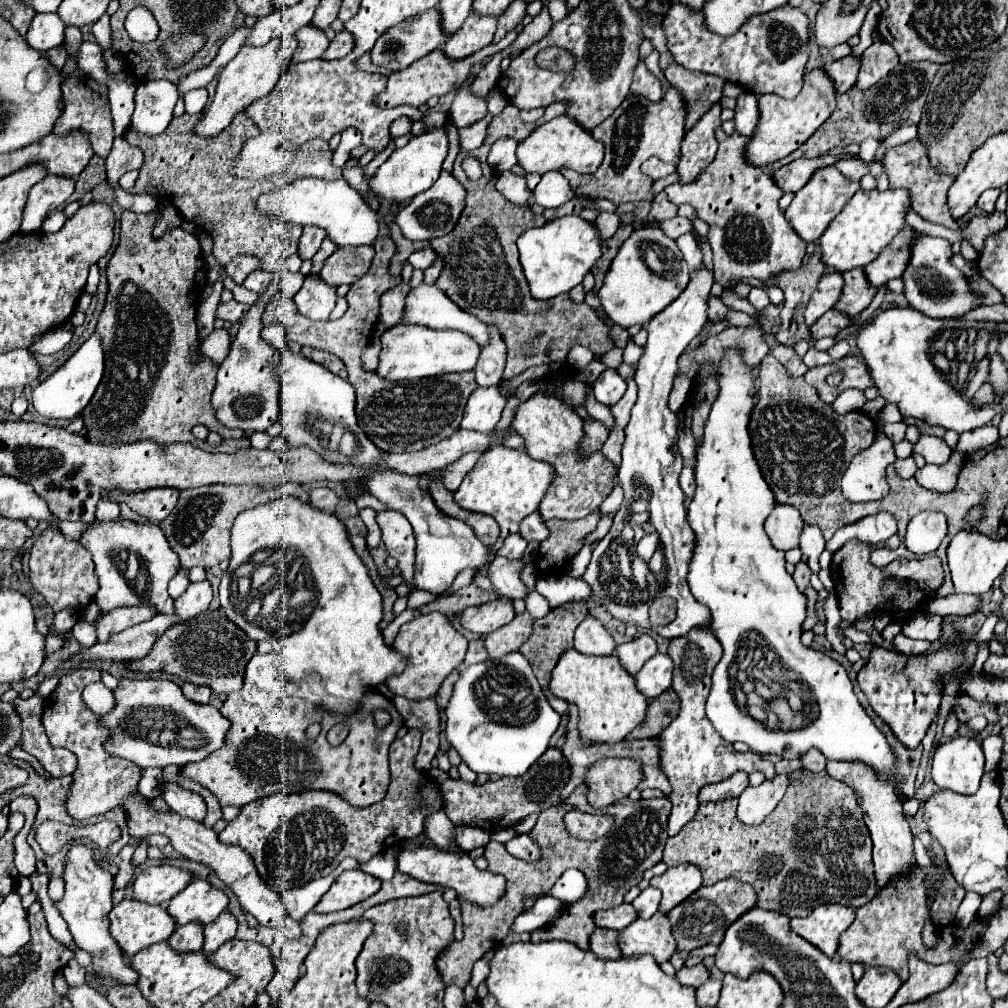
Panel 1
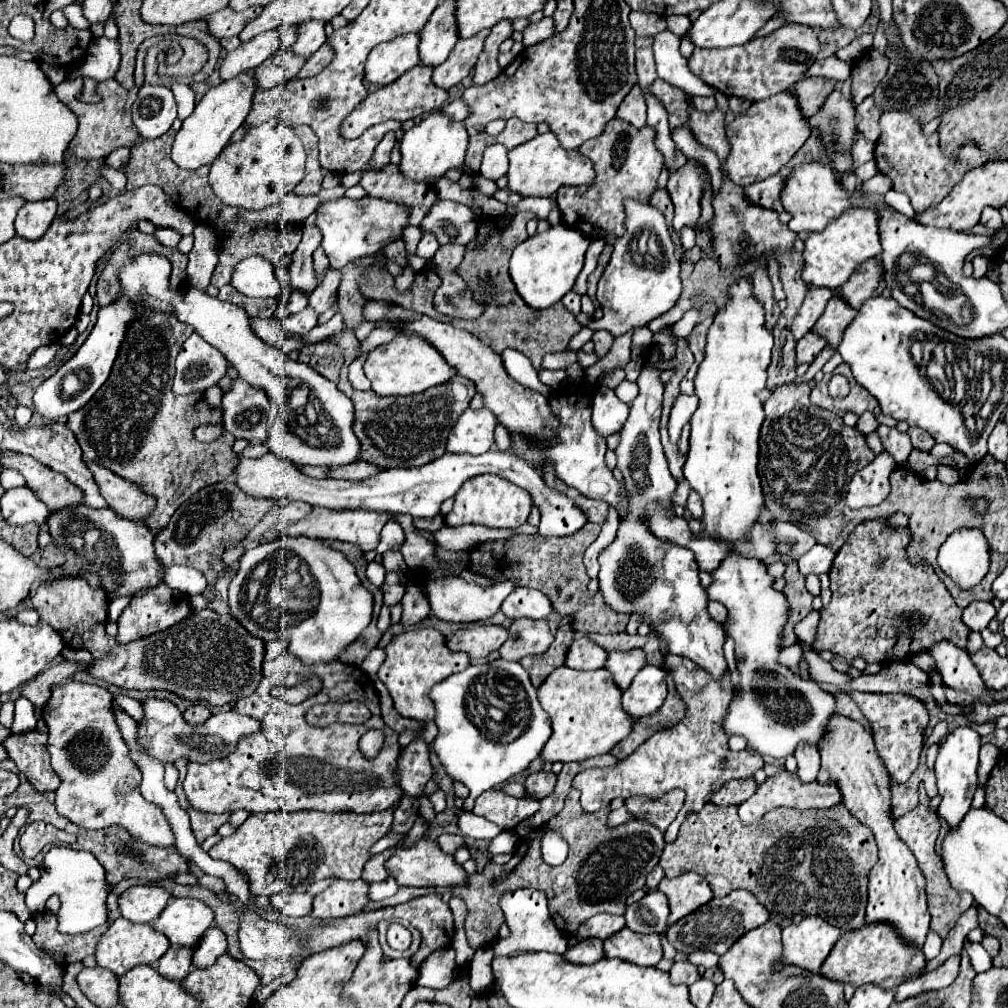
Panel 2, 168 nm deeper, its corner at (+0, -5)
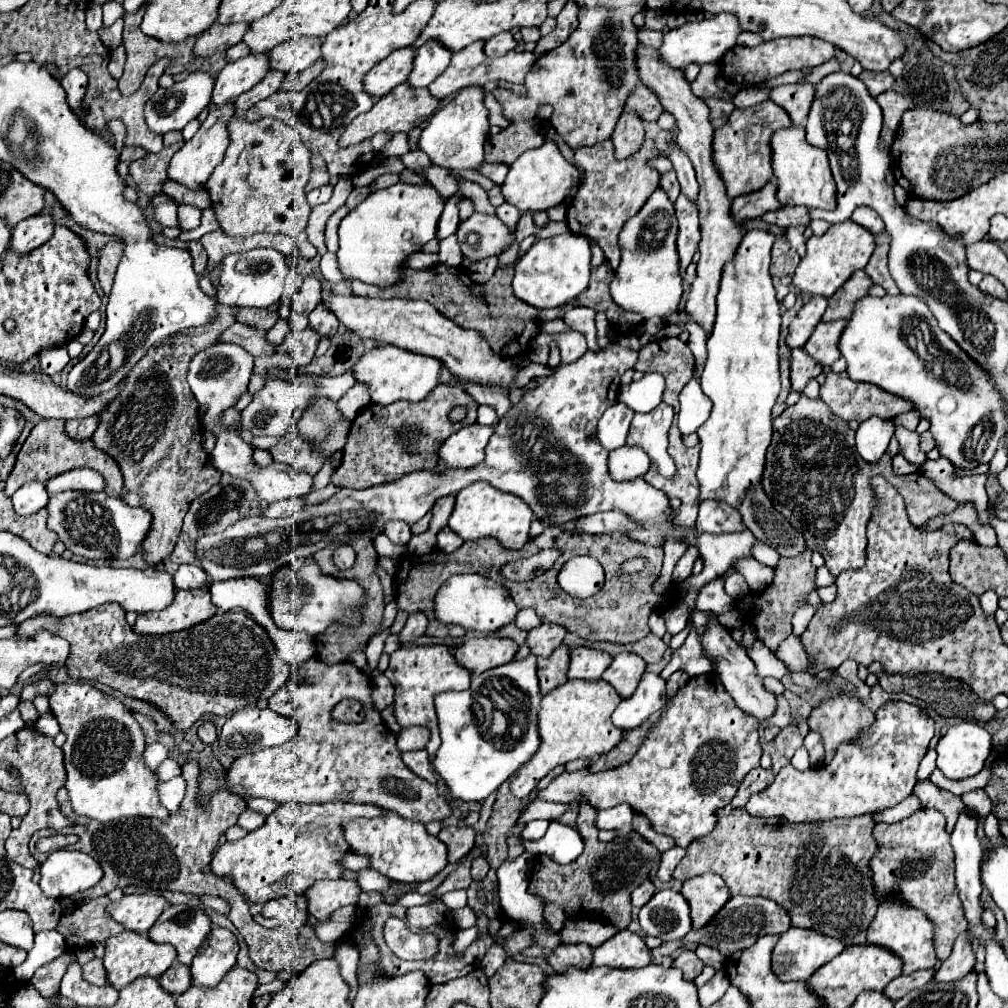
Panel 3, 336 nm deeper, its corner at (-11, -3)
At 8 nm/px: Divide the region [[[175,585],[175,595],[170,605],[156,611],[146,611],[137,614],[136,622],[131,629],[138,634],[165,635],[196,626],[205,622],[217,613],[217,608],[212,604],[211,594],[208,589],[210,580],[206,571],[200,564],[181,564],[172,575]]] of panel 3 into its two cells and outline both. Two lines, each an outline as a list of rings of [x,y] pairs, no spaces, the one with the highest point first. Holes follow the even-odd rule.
[[[181,564],[172,575],[175,590],[193,590],[209,586],[210,580],[200,564]]]
[[[209,586],[193,590],[175,590],[170,605],[156,611],[137,614],[131,629],[138,634],[165,635],[196,626],[217,613],[212,604]]]

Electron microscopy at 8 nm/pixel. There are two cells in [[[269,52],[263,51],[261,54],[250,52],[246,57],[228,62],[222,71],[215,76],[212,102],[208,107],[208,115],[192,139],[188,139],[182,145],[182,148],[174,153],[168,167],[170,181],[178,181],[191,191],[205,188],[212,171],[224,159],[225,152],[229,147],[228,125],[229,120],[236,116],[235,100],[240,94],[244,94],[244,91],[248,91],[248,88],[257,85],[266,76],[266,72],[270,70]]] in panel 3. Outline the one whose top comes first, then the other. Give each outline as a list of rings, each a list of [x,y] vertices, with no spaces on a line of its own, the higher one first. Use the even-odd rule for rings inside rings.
[[[250,52],[226,66],[215,76],[215,85],[212,93],[212,102],[216,106],[236,100],[248,88],[257,85],[266,76],[269,68],[269,52],[261,54]]]
[[[235,100],[223,103],[223,106],[216,106],[216,104],[211,103],[208,107],[208,115],[195,135],[192,139],[188,139],[170,160],[168,167],[169,180],[178,181],[191,191],[205,188],[212,171],[224,159],[225,152],[229,147],[228,125],[229,120],[235,118],[235,116]]]

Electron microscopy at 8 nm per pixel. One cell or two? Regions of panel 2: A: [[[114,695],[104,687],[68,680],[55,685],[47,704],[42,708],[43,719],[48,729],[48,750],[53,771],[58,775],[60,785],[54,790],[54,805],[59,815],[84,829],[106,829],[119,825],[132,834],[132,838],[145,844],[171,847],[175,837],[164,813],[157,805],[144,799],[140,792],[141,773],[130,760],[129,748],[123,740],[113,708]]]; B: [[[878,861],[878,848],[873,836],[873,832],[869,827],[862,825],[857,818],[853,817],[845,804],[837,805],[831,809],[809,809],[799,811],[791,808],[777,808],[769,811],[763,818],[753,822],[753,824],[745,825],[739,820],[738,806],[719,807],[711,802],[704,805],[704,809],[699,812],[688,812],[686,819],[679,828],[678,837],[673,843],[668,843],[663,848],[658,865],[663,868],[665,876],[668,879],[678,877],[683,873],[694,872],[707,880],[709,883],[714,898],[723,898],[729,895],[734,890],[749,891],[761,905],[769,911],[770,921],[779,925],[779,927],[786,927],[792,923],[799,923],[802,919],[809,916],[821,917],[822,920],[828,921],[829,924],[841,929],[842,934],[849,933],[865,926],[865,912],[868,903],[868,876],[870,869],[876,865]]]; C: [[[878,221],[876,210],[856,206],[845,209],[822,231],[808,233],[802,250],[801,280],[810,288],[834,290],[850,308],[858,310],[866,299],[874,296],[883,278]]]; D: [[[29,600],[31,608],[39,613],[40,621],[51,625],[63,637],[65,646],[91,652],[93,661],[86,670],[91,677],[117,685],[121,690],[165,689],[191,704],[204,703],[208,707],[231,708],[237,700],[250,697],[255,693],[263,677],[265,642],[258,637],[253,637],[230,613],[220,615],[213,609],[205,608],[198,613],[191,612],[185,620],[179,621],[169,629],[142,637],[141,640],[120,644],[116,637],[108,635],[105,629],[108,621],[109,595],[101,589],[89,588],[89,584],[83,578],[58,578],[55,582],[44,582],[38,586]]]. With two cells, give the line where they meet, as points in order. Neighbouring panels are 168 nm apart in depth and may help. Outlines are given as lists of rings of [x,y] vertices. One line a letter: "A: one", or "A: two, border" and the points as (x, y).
A: one
B: one
C: two, border (878, 258), (871, 257), (862, 262), (834, 290)
D: one

